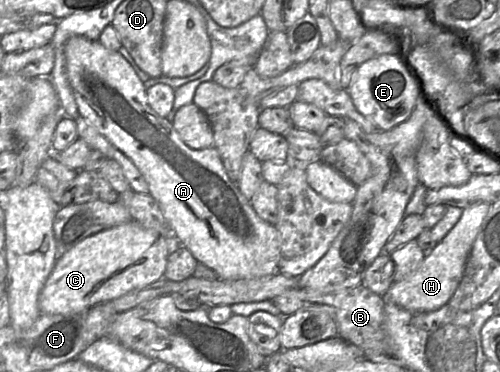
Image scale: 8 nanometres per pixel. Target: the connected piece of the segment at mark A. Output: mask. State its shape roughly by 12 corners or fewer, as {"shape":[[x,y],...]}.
{"shape":[[73,36],[79,115],[222,280],[277,273],[279,232],[214,146],[188,147],[119,51]]}

